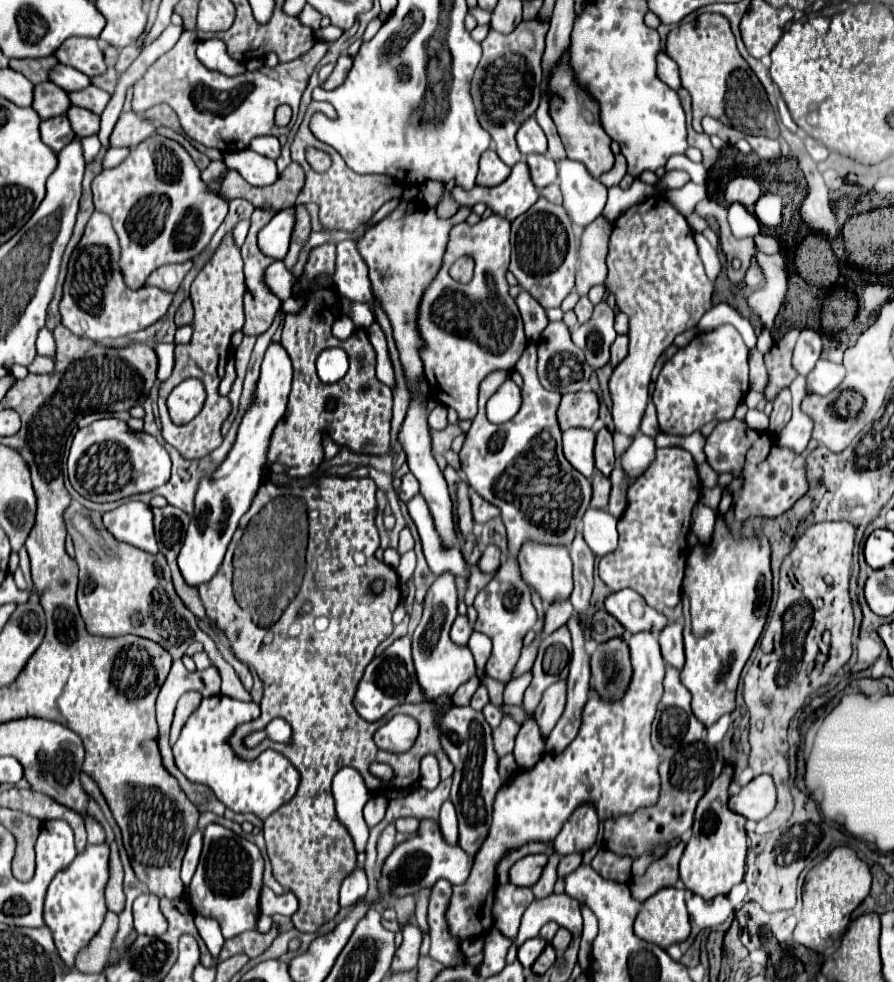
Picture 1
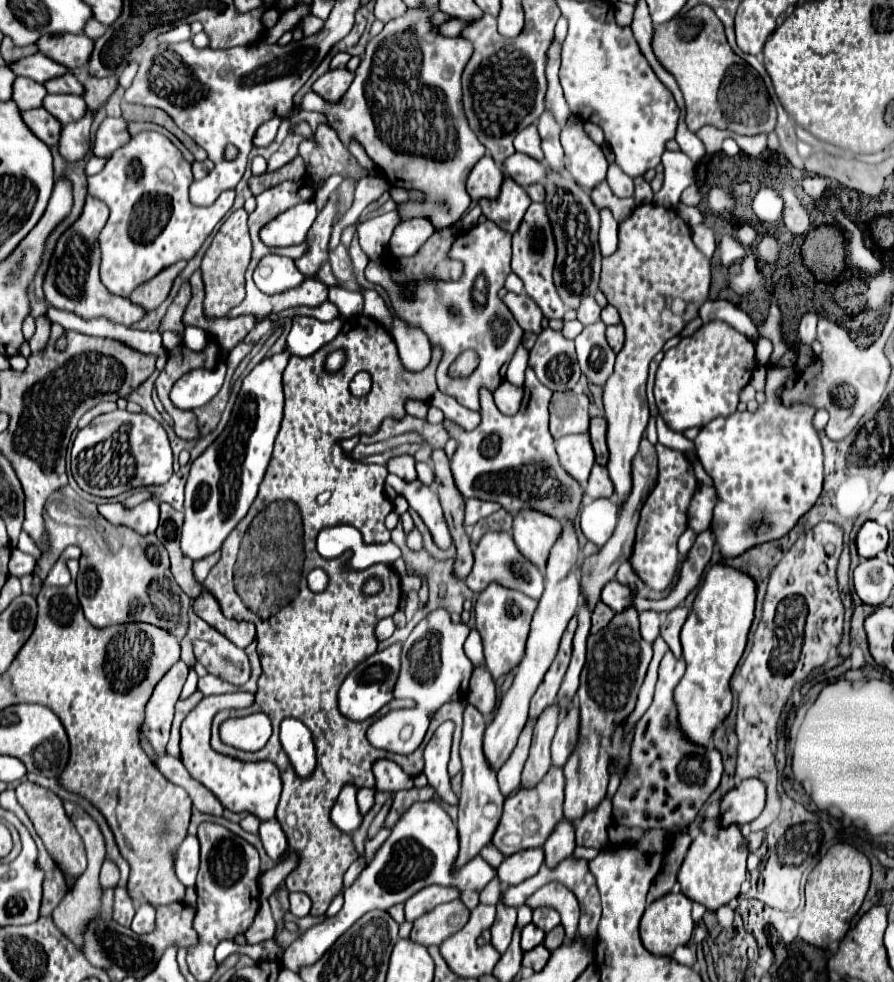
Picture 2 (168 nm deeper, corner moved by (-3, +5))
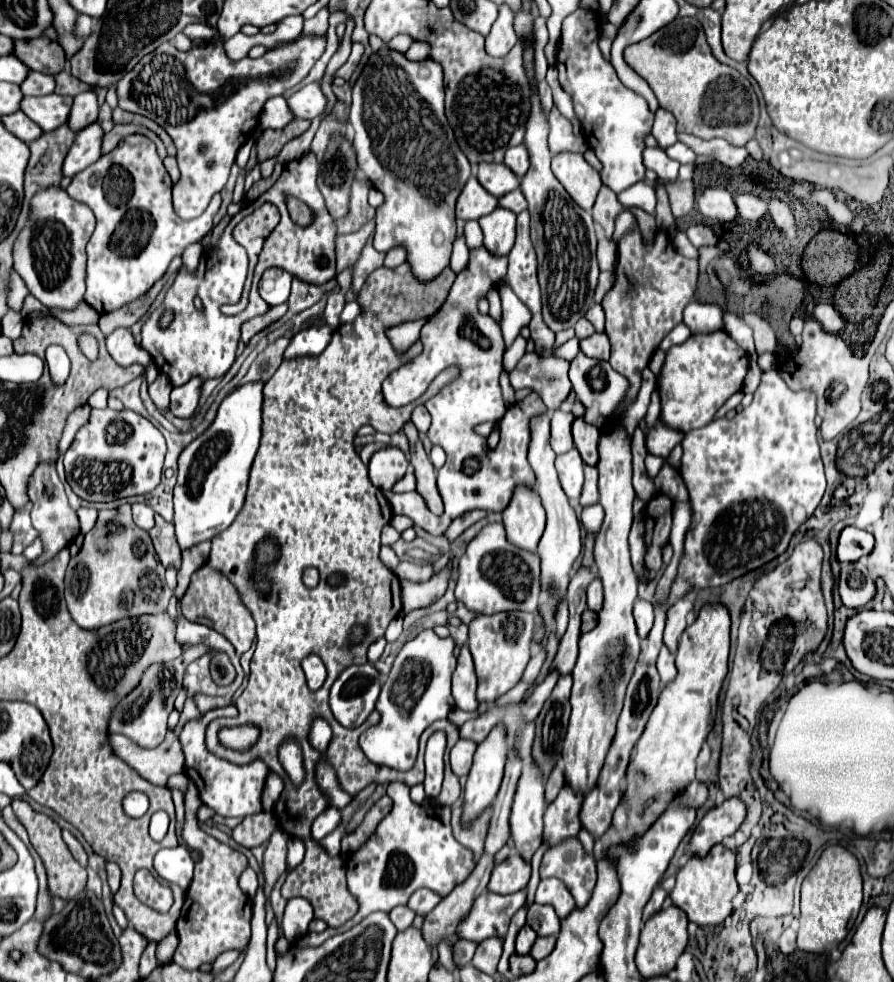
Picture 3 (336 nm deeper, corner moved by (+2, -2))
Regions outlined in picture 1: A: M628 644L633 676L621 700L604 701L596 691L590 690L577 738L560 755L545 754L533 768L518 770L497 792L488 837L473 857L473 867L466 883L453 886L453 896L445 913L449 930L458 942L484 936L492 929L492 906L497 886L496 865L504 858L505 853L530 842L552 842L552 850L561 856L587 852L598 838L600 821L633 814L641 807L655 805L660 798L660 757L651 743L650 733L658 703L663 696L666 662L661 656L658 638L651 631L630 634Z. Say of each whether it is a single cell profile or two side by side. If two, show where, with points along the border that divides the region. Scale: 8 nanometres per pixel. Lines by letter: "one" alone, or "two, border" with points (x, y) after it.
A: two, border (600, 820), (595, 807), (589, 801), (583, 802), (566, 819), (552, 842)

